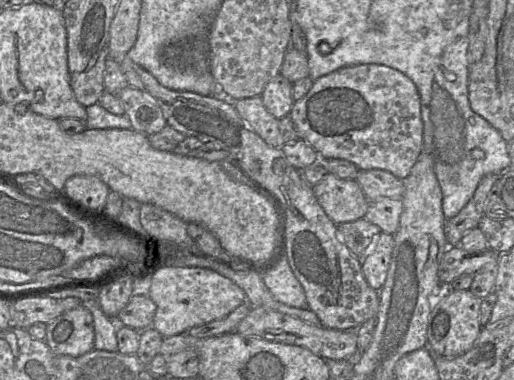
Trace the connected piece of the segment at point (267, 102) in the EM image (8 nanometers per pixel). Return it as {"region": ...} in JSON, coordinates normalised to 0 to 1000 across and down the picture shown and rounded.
{"region":[[[547,195],[531,205],[506,250],[519,289],[539,313],[562,303],[572,271],[570,218]]]}

